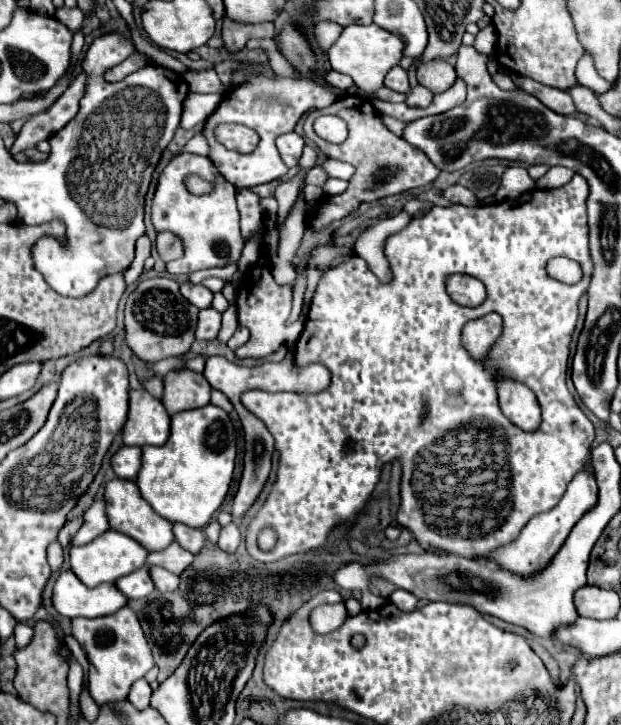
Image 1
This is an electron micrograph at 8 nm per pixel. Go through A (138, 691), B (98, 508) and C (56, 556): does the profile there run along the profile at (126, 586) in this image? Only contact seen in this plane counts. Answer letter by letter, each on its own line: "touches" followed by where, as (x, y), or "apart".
A: apart
B: apart
C: apart

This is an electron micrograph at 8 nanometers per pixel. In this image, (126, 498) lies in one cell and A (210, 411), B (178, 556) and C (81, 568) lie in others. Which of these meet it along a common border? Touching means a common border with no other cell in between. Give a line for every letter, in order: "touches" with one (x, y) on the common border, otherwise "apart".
A: touches (150, 505)
B: touches (162, 549)
C: touches (131, 537)

